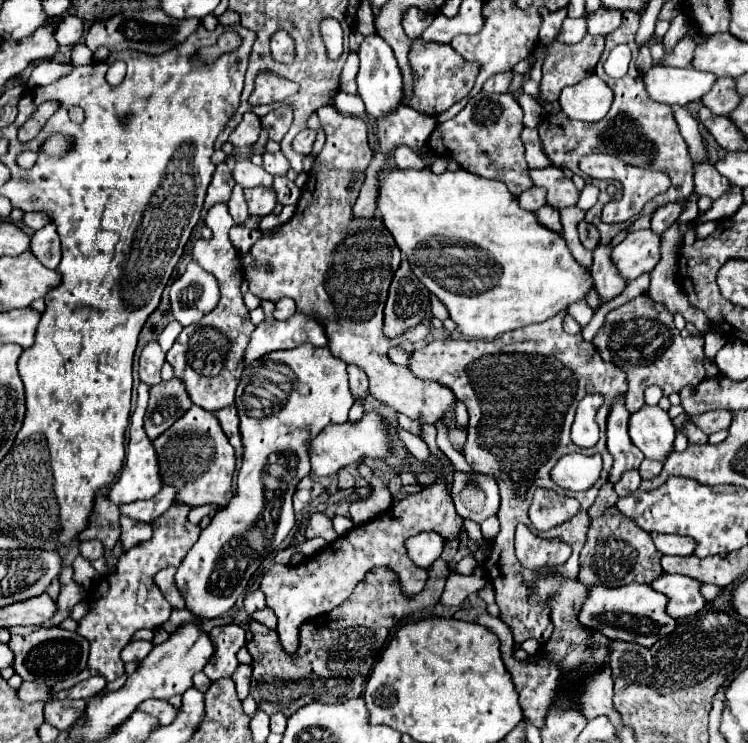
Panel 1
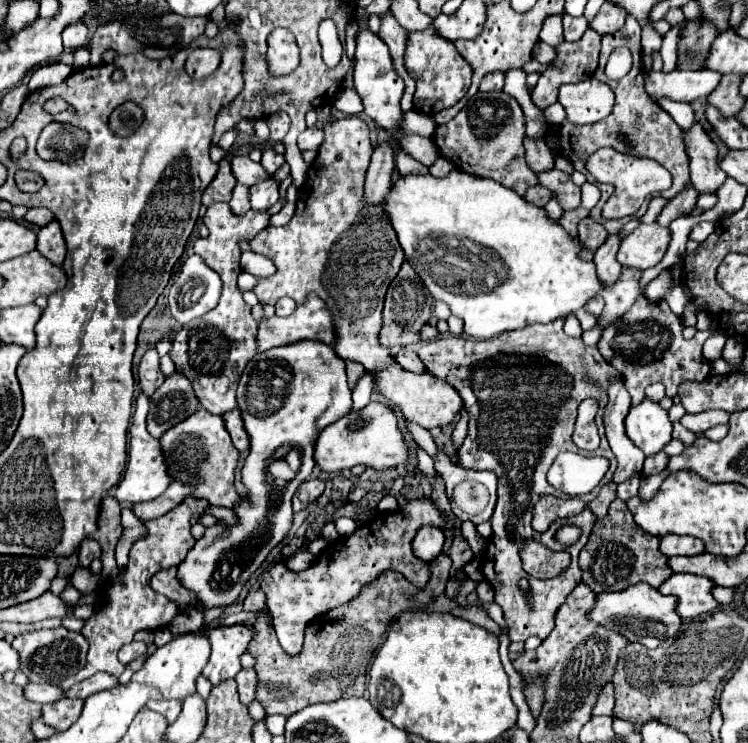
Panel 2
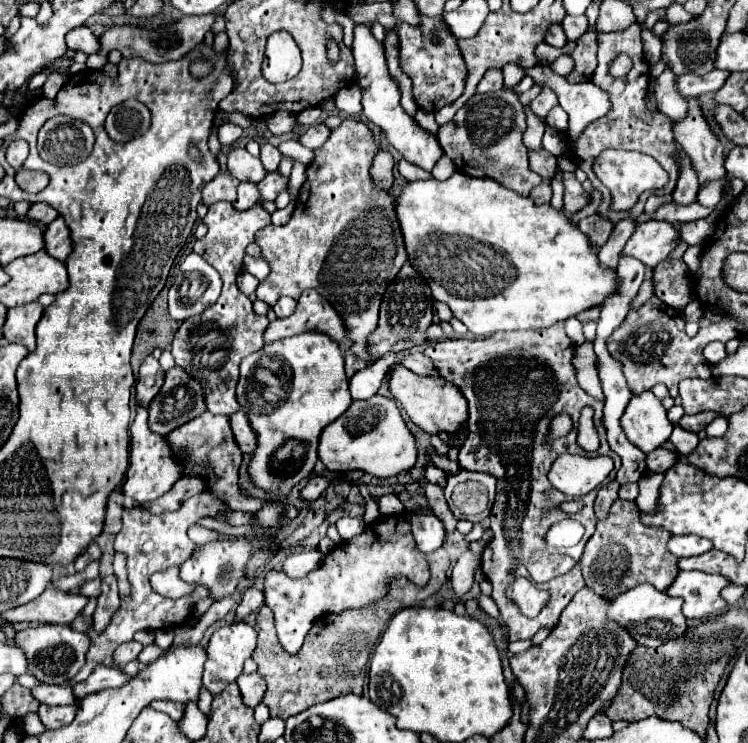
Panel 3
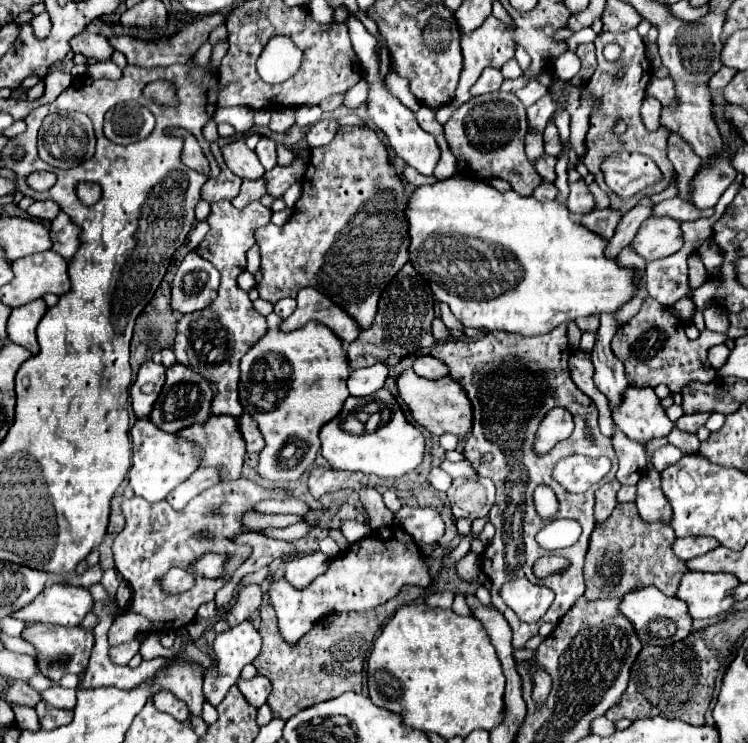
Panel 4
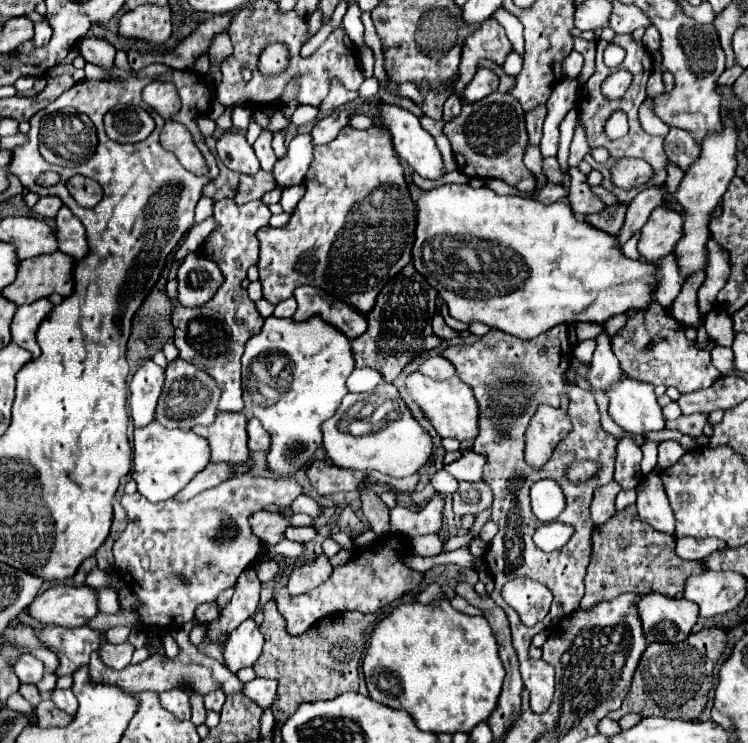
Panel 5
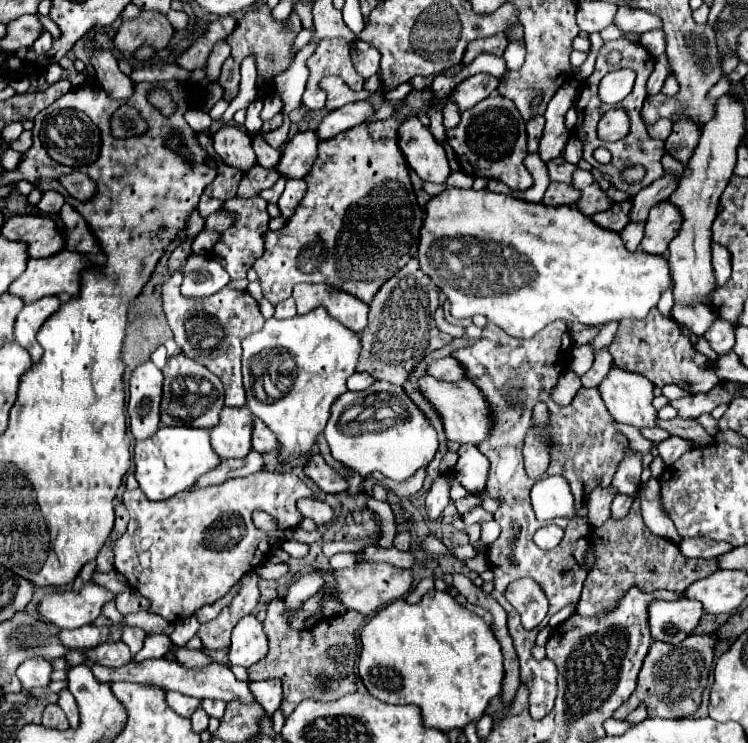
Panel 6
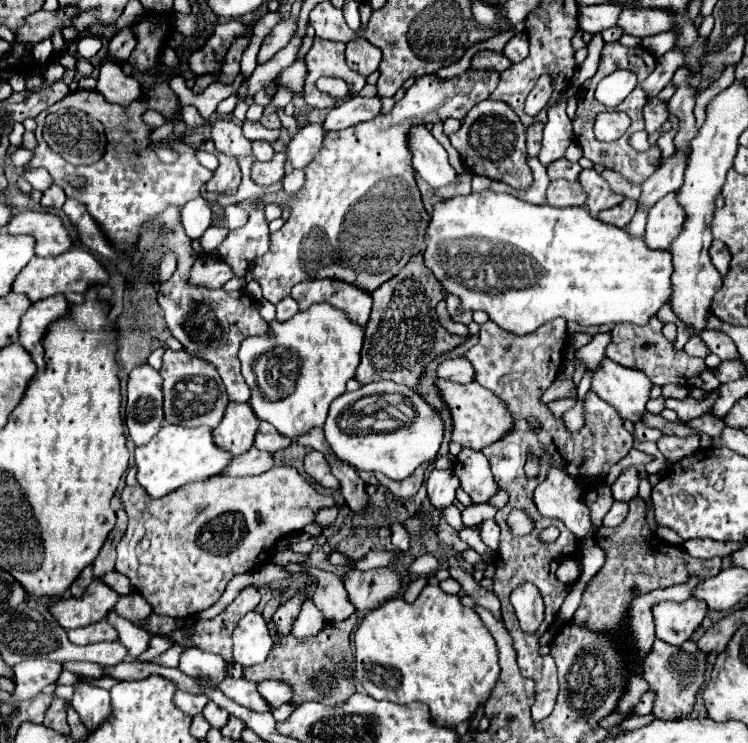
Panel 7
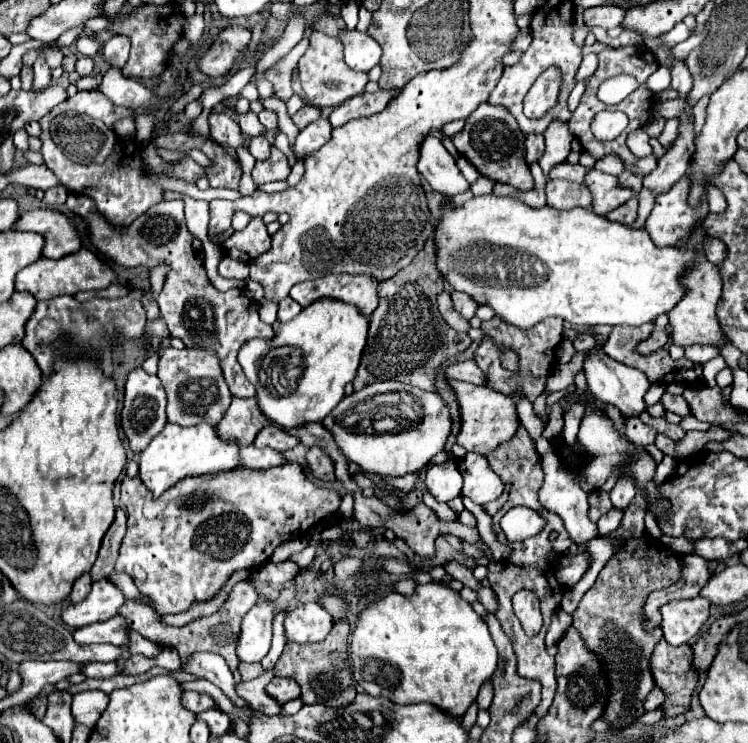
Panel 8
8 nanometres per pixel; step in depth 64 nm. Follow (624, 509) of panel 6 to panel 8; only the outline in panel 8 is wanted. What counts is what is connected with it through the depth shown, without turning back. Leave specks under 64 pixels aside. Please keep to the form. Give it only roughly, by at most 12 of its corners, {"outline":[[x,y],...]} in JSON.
{"outline":[[612,508],[598,520],[598,538],[620,526],[624,511]]}

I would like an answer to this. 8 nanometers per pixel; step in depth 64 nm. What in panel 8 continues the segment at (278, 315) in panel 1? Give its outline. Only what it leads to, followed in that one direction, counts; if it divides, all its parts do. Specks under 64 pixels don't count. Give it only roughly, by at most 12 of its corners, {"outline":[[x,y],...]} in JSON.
{"outline":[[292,298],[278,302],[278,320],[290,322],[302,306]]}

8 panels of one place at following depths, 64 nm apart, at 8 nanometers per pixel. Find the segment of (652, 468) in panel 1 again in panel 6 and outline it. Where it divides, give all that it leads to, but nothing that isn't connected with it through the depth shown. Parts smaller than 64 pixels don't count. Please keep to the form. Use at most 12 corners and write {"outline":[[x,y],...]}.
{"outline":[[670,436],[656,444],[666,466],[692,450],[694,442]]}

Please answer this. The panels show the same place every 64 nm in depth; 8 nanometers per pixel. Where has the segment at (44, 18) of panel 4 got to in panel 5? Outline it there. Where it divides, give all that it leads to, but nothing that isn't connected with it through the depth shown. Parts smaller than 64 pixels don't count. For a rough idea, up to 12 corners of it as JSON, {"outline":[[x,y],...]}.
{"outline":[[46,20],[36,22],[34,44],[46,46],[52,28]]}

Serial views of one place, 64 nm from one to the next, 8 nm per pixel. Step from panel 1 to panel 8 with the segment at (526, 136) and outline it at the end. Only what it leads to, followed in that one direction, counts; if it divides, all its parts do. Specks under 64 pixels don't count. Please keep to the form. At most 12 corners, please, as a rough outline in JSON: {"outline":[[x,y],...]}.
{"outline":[[564,162],[552,168],[550,178],[582,184],[588,168]]}

